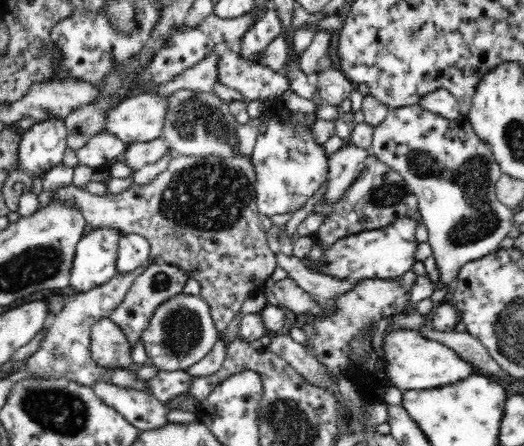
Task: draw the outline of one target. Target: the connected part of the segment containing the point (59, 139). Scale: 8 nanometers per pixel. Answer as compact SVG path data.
M60 120L33 124L22 132L16 170L23 180L40 180L61 163L66 145L66 127Z

